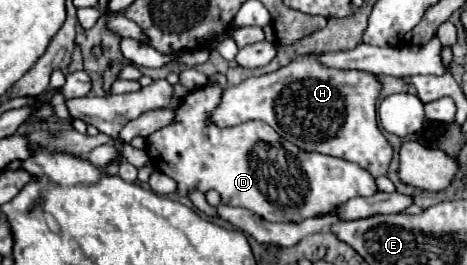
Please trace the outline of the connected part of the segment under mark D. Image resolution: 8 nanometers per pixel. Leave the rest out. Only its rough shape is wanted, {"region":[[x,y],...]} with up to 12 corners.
{"region":[[190,91],[146,151],[180,195],[216,189],[266,221],[378,191],[360,165],[264,121],[218,127]]}

